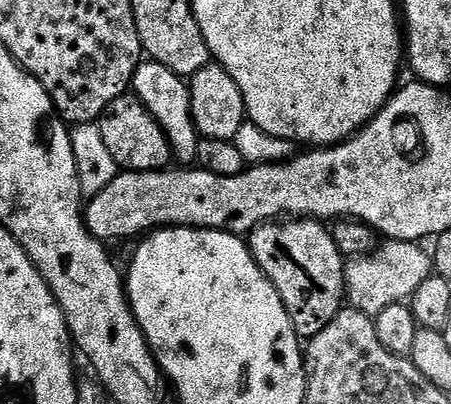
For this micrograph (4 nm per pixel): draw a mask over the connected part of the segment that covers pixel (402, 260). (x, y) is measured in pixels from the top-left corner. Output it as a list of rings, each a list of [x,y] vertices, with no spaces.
[[[388,239],[375,253],[351,258],[344,271],[347,304],[363,314],[375,317],[386,311],[386,307],[407,302],[414,295],[414,291],[418,291],[418,287],[422,287],[422,283],[426,283],[426,279],[434,273],[433,258],[424,247],[414,241]]]

